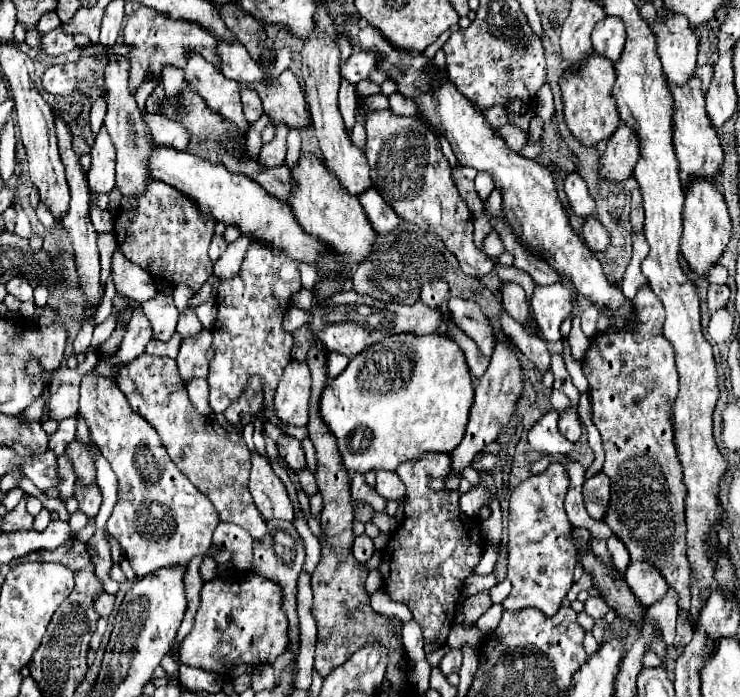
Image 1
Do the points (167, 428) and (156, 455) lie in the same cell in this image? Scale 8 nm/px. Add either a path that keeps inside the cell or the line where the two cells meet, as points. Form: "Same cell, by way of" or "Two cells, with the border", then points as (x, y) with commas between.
Two cells, with the border (124, 395), (127, 397), (129, 405), (143, 419), (146, 419), (159, 434), (160, 440), (163, 442), (164, 448), (173, 460), (173, 463), (199, 490)

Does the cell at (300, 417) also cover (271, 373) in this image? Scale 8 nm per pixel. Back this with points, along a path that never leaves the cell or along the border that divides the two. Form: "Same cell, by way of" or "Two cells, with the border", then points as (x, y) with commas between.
Two cells, with the border (273, 410), (273, 399), (275, 396), (277, 385), (279, 384), (281, 377), (283, 376), (284, 370), (287, 368), (287, 365), (291, 362), (292, 359)

